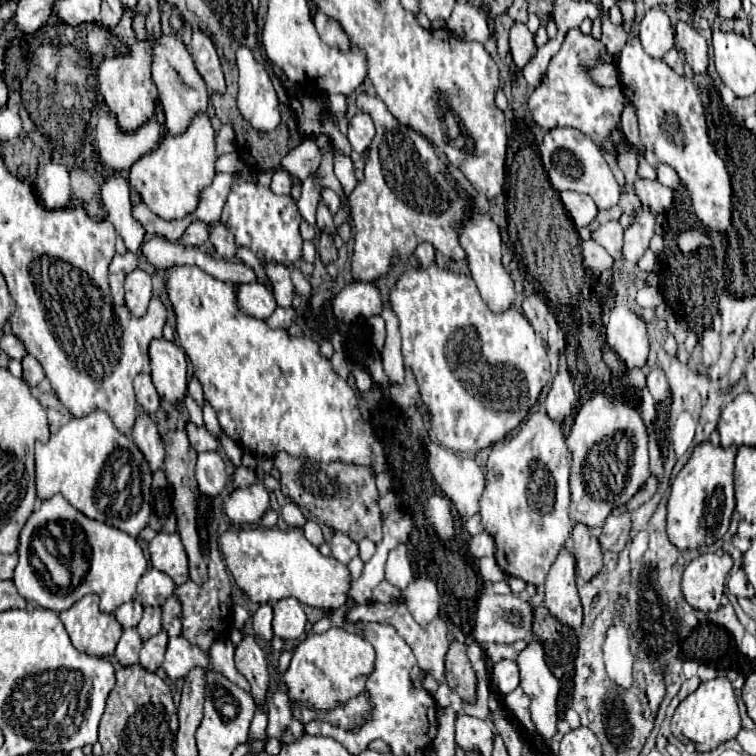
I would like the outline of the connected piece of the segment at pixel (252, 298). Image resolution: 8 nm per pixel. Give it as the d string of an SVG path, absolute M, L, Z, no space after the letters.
M250 282L250 284L238 284L236 290L236 304L238 308L254 318L268 320L270 314L276 310L276 298L272 292L266 290L264 284L260 282Z

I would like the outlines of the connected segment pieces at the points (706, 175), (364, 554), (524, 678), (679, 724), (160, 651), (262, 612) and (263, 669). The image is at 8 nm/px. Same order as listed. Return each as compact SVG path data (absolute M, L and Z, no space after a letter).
M638 36L628 38L616 68L620 70L620 84L626 86L626 98L636 106L642 144L652 150L662 164L678 172L702 224L710 230L726 230L732 210L730 174L708 140L704 106L694 82L686 76L678 76L662 58L648 56Z
M363 539L359 544L359 556L364 563L368 562L375 553L376 545L369 539Z
M532 638L528 642L526 650L520 652L516 662L520 668L520 688L532 700L532 704L530 704L532 720L536 724L538 734L548 742L558 732L556 702L558 702L560 684L544 662L542 642Z
M712 678L708 682L702 682L696 692L692 692L688 698L684 698L672 716L672 732L674 736L684 736L694 742L696 750L708 752L716 746L736 738L736 734L742 730L740 724L740 712L734 688L728 678Z
M164 630L160 634L152 636L150 640L146 640L140 650L140 666L148 672L156 672L156 668L160 668L164 662L166 644L168 644L168 636Z
M262 604L254 616L252 616L252 626L256 636L260 636L262 640L270 642L272 640L272 606L270 604Z
M244 636L240 646L236 646L236 670L248 680L254 702L258 704L258 708L262 708L268 698L270 674L268 674L266 654L252 636Z

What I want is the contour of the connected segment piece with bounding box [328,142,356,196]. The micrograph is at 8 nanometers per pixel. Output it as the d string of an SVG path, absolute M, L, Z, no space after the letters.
M328 142L328 146L330 146L332 156L334 156L334 172L336 172L338 180L342 182L344 192L346 192L346 196L348 196L348 194L352 192L354 184L356 184L354 168L352 168L352 160L350 160L350 156L346 156L346 154L342 154L338 148L334 148L332 142Z

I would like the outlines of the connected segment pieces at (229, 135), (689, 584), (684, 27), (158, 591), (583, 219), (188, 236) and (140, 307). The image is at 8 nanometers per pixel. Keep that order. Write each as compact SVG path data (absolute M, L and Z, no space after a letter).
M224 124L224 126L216 132L214 144L216 144L216 156L222 156L222 154L226 154L226 152L234 152L234 150L236 150L236 148L234 148L234 130L232 130L228 124Z
M704 552L694 558L682 576L682 592L692 608L714 612L720 608L724 594L724 582L732 568L730 554Z
M678 22L676 48L686 56L686 64L694 70L694 74L706 74L708 46L706 46L704 36L696 28L688 26L686 22Z
M150 568L138 584L136 602L140 602L142 606L160 608L166 602L166 598L172 596L172 590L174 590L174 582L170 580L170 576L166 576L156 568Z
M560 192L560 198L566 206L566 210L570 212L574 226L580 230L584 226L588 226L596 214L598 214L598 206L594 204L594 200L588 194L580 194L580 192Z
M194 220L194 222L186 228L186 232L184 232L184 236L180 238L180 242L182 242L184 246L204 246L204 244L208 242L208 238L210 238L210 230L212 230L210 224L206 224L206 222L202 222L202 220Z
M136 268L126 276L124 282L124 290L126 290L126 306L134 316L144 316L148 302L152 298L152 282L150 276Z

